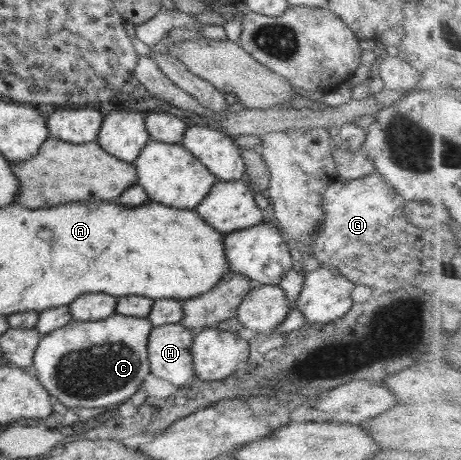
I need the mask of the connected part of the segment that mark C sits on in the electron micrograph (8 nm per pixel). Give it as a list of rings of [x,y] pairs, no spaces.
[[[114,313],[113,316],[100,321],[72,319],[64,327],[40,336],[33,357],[34,369],[42,387],[65,407],[97,409],[128,402],[138,391],[146,375],[150,374],[147,345],[152,328],[153,325],[147,318],[130,317],[120,313]]]

